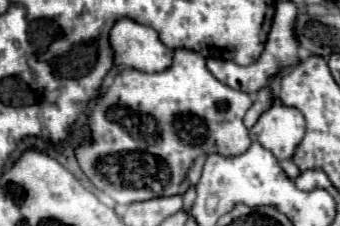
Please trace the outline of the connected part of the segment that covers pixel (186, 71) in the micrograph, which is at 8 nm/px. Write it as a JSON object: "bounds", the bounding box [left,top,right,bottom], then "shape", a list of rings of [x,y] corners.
{"bounds":[75,49,251,205],"shape":[[[177,49],[173,65],[167,71],[143,73],[129,69],[115,77],[113,85],[103,91],[101,99],[95,101],[89,113],[87,127],[93,133],[93,143],[79,145],[75,153],[83,173],[91,179],[91,183],[121,205],[179,195],[179,189],[193,167],[195,157],[207,157],[211,153],[241,155],[249,149],[251,139],[247,127],[243,125],[243,115],[251,105],[251,95],[235,91],[211,75],[203,55],[189,49]]]}

